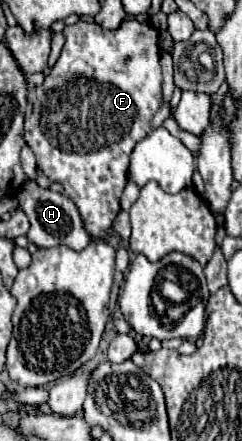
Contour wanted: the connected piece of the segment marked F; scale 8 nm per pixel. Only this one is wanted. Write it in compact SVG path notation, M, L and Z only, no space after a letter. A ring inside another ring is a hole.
M129 18L115 30L103 30L95 22L79 20L73 26L65 26L63 36L65 44L51 74L27 96L25 142L35 152L37 166L45 176L59 182L63 186L63 196L73 200L91 238L109 238L107 230L113 228L115 218L121 212L119 198L127 184L129 154L135 144L153 130L151 118L163 104L159 34L151 24Z

